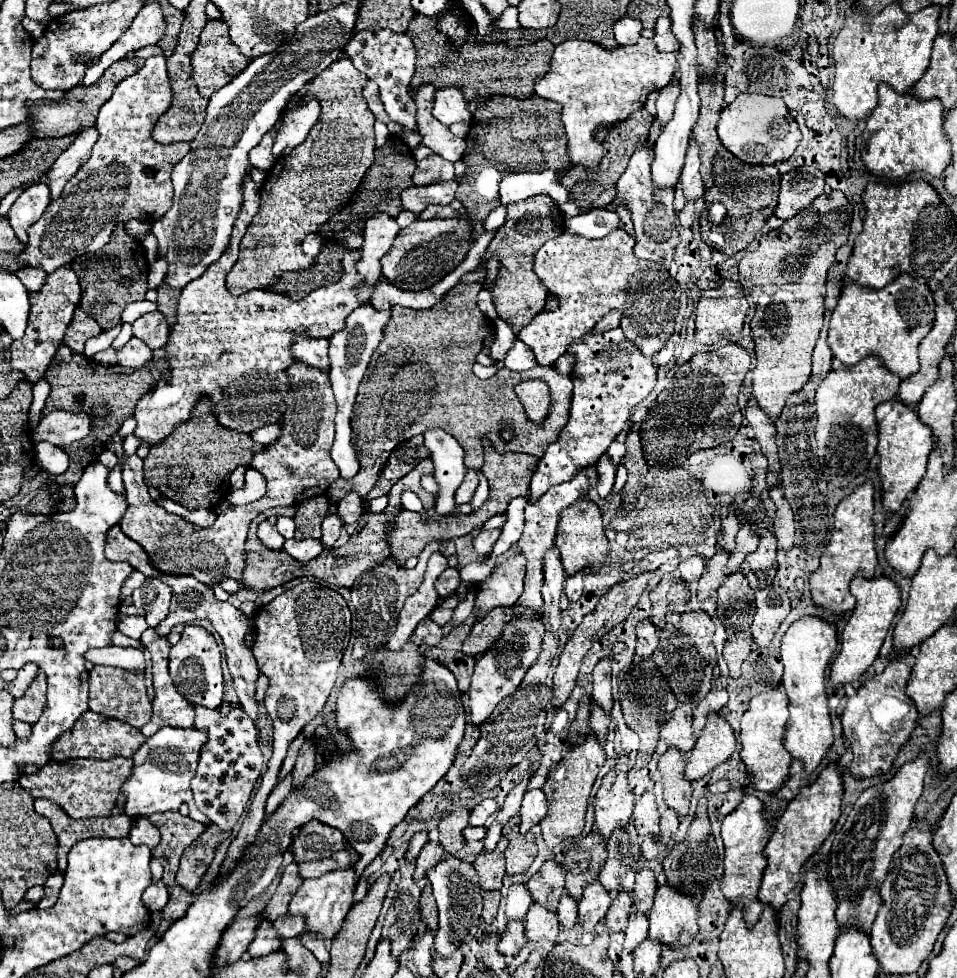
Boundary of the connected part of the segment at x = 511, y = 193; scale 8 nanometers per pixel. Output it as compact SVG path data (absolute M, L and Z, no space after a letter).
M546 169L542 173L508 173L500 183L500 203L508 205L534 195L550 195L556 205L568 201L568 191L554 181L556 171Z

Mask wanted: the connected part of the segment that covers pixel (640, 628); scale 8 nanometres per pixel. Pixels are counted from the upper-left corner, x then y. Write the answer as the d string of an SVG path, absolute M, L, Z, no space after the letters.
M642 619L636 625L636 633L638 633L638 643L636 643L636 661L642 661L646 657L650 657L656 649L658 643L658 629L654 627L654 623L650 619Z

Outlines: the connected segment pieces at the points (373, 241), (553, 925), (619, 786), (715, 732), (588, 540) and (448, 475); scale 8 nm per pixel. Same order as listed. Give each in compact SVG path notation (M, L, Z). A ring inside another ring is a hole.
M376 213L366 219L364 227L364 257L358 263L358 271L366 277L366 287L360 287L358 295L362 299L368 299L368 291L372 291L372 283L380 279L380 259L384 253L392 247L392 241L398 233L396 219L390 217L388 213Z
M532 903L526 913L526 938L527 942L516 957L517 962L525 962L532 950L536 950L539 944L546 944L546 950L553 949L558 937L558 915L556 911L550 911L542 907L540 903Z
M622 755L612 767L594 797L596 825L604 839L614 831L616 823L628 823L634 809L634 793L628 787L628 755Z
M710 713L704 729L698 735L694 749L690 751L690 759L686 765L686 777L696 781L710 773L714 767L724 763L736 747L736 737L732 733L730 723L720 717L720 713Z
M578 499L576 503L560 511L560 521L556 529L556 547L562 553L562 565L568 575L584 571L586 567L590 571L600 569L602 561L606 559L608 539L602 529L602 511L598 509L596 503L592 503L590 499Z
M444 429L426 431L424 445L430 451L430 457L434 461L434 477L440 485L440 493L436 499L436 513L446 515L456 507L454 493L466 475L464 451L460 443Z

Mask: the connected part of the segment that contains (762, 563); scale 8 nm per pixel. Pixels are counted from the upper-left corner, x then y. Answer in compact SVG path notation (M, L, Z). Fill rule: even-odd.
M766 531L766 533L760 535L758 549L744 559L742 569L744 569L744 575L750 581L750 587L754 591L764 589L772 583L776 569L778 569L774 531ZM772 543L774 543L774 547L772 547Z

